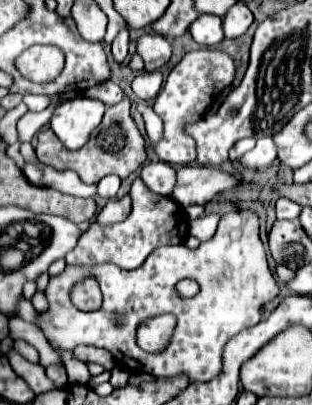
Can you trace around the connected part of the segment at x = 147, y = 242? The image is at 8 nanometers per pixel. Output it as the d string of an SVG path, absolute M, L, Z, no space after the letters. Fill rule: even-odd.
M133 180L129 196L133 200L131 214L113 226L99 226L97 222L91 222L89 230L79 238L79 244L75 250L67 254L69 266L97 266L97 264L117 264L123 270L135 270L139 268L145 258L159 246L167 244L181 244L187 236L187 216L183 208L167 198L159 196L155 192L149 192L149 188L143 184L143 180Z

